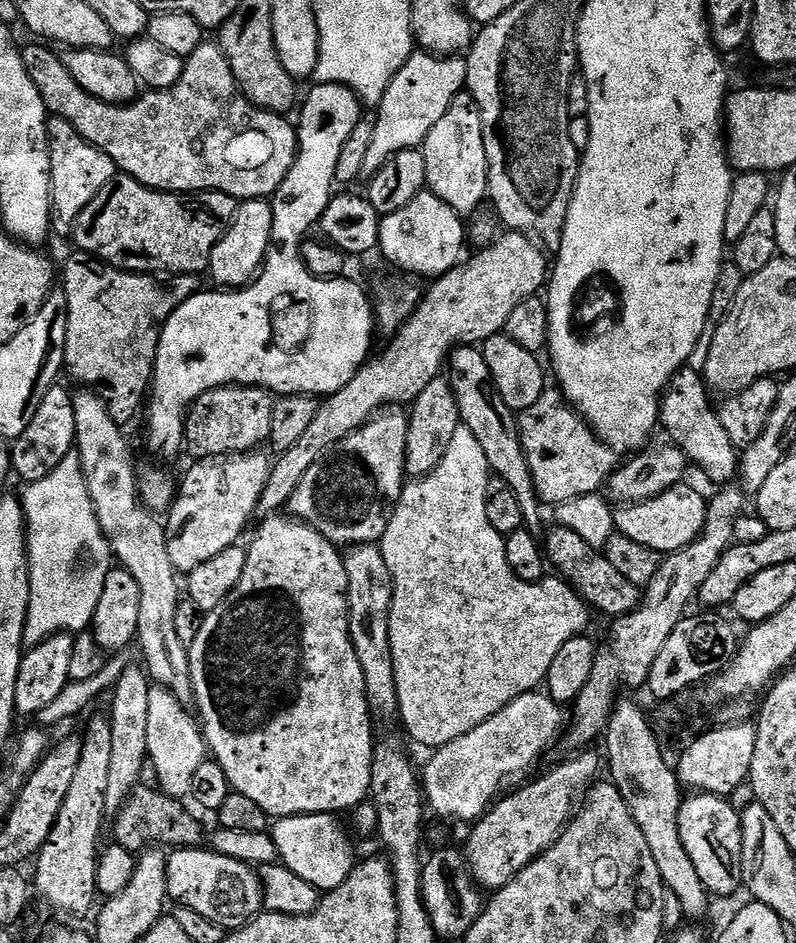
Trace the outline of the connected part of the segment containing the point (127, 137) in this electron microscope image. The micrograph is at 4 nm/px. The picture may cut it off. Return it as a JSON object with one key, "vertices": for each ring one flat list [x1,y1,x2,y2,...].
{"vertices":[[32,42,27,49,23,49,22,55,24,65,30,74,30,78,34,82,34,86,38,86,38,94,42,94,42,102,44,107,48,109,52,116,60,116,66,122,70,122,70,126,74,126,74,130,78,130,78,134,82,134,82,138,86,138,86,142,90,142,94,146,98,146,98,150,102,150,102,154,109,156,116,163,117,169,123,175,134,178,138,183,144,184,153,192,178,192,181,194,191,194,194,192,221,192,227,196,233,196,237,202,246,200,268,200,276,195,276,191,282,186,282,182,286,178,288,171,294,166,296,161,296,128,283,115,274,112,265,112,262,108,256,108,240,91,239,84,236,83,234,74,230,70,230,62,222,54,219,43,205,42,198,46,198,50,194,50,194,54,186,57,184,62,184,73,182,78,178,78,178,82,172,88,167,88,161,92,155,90,145,91,143,94,137,95,136,99,130,104,107,104,98,98,94,98,90,94,86,94,86,90,82,90,82,86,78,86,78,82,74,82,74,78,70,78,70,70,65,66,63,59,59,55,55,56,51,52,51,47,45,46,40,42]]}

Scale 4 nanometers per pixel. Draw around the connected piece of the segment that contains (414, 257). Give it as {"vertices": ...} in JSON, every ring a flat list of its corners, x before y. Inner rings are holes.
{"vertices":[[427,190,417,194,402,210,383,217,380,222,379,255,384,255,396,268,416,276,444,276,461,263,466,249,466,224,442,198]]}

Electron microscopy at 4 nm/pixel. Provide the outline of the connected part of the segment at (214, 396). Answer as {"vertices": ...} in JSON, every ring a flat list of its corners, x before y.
{"vertices":[[227,384,225,388,215,388,202,394,189,407,184,421,187,451,192,451,196,458,235,456,241,452,257,451,268,444,275,405,273,393,245,384]]}

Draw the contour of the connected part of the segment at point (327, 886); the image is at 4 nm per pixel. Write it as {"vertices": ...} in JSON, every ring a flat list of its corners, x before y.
{"vertices":[[331,813,283,816,275,819,270,828,281,863,321,892,337,889,356,865,350,838,337,820]]}

